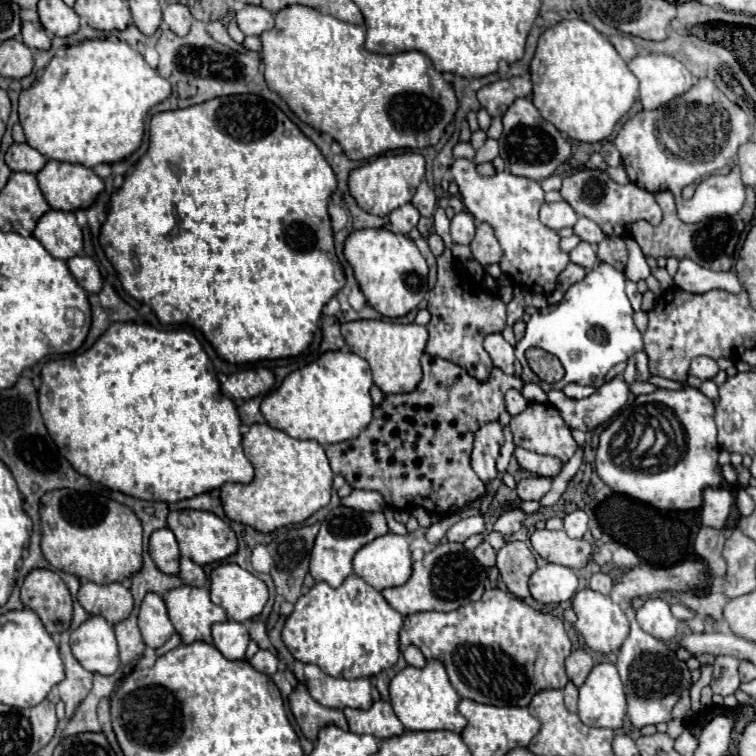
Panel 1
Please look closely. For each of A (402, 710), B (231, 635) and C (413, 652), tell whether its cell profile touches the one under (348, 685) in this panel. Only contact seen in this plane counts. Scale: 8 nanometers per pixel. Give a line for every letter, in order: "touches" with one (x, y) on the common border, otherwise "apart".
A: apart
B: apart
C: apart

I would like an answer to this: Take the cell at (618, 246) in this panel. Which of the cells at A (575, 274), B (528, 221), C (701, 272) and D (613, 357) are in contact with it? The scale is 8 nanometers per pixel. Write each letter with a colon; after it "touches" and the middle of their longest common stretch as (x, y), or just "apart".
A: apart
B: apart
C: apart
D: touches (611, 264)

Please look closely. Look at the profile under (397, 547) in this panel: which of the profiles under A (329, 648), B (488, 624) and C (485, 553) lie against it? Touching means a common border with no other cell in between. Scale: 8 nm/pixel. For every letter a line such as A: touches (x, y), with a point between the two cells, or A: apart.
A: touches (367, 582)
B: apart
C: apart

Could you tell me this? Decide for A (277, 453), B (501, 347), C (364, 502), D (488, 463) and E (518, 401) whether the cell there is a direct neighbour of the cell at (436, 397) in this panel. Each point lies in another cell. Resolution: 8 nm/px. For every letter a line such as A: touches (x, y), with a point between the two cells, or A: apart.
A: touches (328, 462)
B: touches (505, 373)
C: touches (373, 490)
D: touches (471, 452)
E: touches (505, 393)

